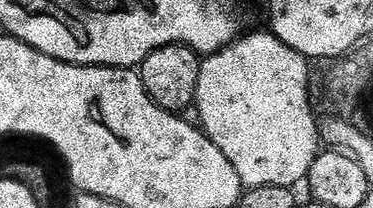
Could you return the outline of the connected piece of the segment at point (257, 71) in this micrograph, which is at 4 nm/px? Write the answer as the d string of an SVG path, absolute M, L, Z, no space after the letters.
M273 33L246 34L220 52L202 60L197 83L196 107L201 128L232 163L245 188L256 186L288 186L293 188L307 178L322 149L319 122L310 103L309 60L281 43Z

